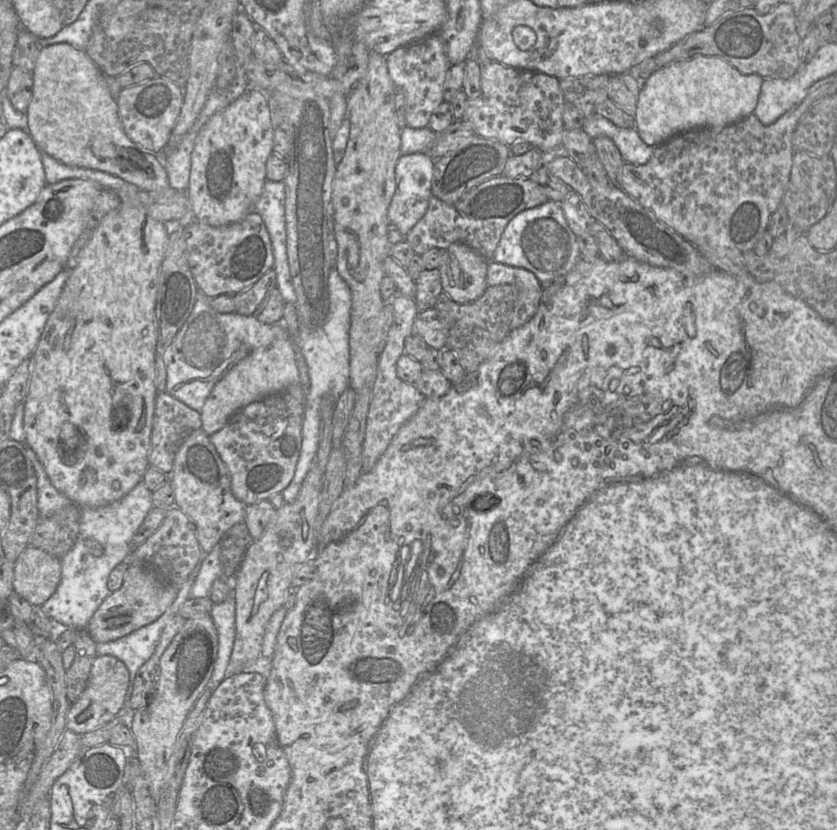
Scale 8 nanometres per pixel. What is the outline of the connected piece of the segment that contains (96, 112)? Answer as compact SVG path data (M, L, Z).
M67 43L42 48L31 75L32 97L26 114L29 134L40 151L69 166L117 176L144 191L170 188L165 154L154 154L126 135L106 76L84 50Z

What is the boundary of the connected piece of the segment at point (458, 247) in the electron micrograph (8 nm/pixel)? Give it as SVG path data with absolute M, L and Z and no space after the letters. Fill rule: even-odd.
M452 243L443 251L439 267L443 292L458 304L480 298L487 288L488 262L467 245Z

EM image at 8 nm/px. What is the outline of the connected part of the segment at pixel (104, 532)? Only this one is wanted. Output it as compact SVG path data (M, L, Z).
M143 480L120 500L99 507L80 507L77 540L61 559L61 580L55 593L41 606L58 627L87 629L92 616L111 593L107 587L111 571L128 559L132 538L152 508L152 491Z

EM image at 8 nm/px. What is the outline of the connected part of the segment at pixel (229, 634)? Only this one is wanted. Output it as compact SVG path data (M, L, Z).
M233 594L218 604L214 604L209 612L218 633L218 653L208 689L214 691L226 677L226 668L229 664L233 650L236 626L235 626L236 602Z

